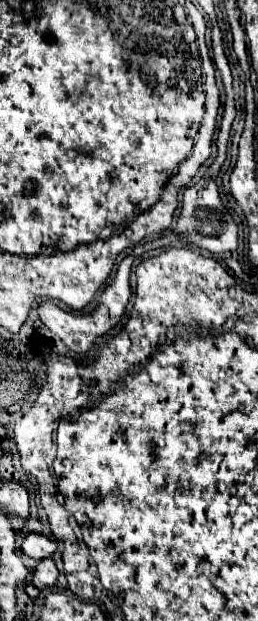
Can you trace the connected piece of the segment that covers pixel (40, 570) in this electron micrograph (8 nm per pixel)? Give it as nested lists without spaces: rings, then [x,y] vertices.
[[[43,559],[43,561],[39,561],[39,565],[35,567],[31,583],[33,583],[37,589],[45,589],[45,587],[55,585],[57,577],[59,577],[59,571],[57,571],[53,559]]]

